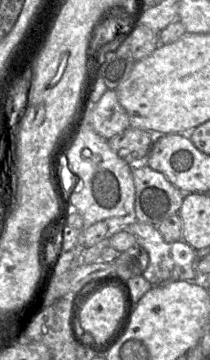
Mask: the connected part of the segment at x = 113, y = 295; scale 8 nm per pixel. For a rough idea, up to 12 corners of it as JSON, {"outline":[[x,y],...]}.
{"outline":[[107,286],[83,301],[80,324],[97,341],[126,309],[124,292]]}

